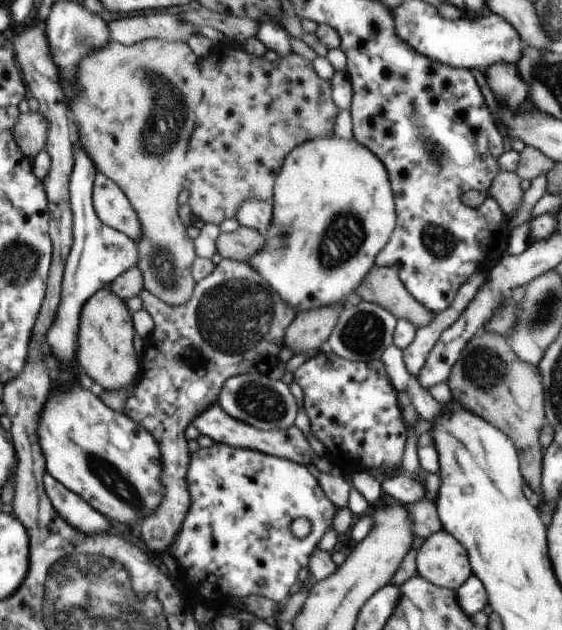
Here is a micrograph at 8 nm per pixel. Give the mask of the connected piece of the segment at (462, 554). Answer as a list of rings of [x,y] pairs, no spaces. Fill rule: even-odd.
[[[445,529],[425,539],[416,556],[418,575],[441,588],[457,590],[474,574],[466,547]]]

